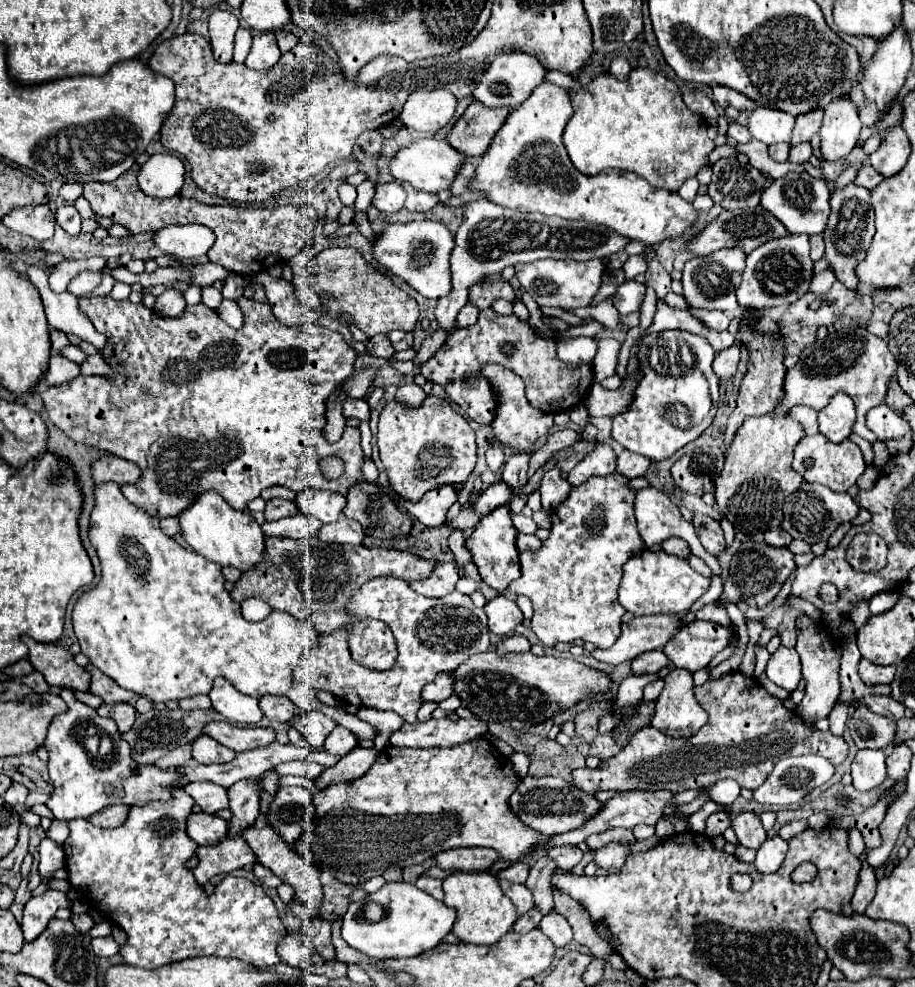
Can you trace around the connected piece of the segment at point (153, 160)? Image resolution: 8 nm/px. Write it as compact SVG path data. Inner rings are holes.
M153 154L139 170L139 188L153 198L173 198L183 182L185 168L173 154Z

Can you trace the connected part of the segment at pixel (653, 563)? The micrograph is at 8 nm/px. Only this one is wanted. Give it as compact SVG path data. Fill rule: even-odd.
M647 550L639 558L627 560L619 586L619 604L633 616L647 614L681 614L701 598L709 588L709 578L695 572L685 558L667 554L665 550Z

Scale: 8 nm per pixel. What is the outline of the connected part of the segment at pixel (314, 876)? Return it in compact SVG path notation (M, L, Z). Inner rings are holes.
M253 824L253 826L245 828L245 830L241 832L241 836L249 842L251 850L255 852L257 860L259 860L263 866L267 866L267 868L269 868L275 876L279 876L283 882L291 884L291 886L295 888L295 892L299 894L301 902L305 902L305 904L309 904L311 908L319 910L321 900L323 900L323 886L321 886L321 882L319 882L319 870L317 870L315 866L311 866L303 856L295 854L295 850L291 850L291 846L289 846L287 842L283 842L283 840L279 838L279 834L275 834L275 830L271 830L271 826L267 826L267 824L261 824L261 826Z

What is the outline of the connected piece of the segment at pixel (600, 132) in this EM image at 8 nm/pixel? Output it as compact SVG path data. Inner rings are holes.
M633 68L625 80L617 80L605 72L599 78L593 78L587 86L575 86L567 92L571 96L575 114L565 126L563 144L573 166L583 174L595 176L603 168L619 168L635 172L655 188L677 192L687 178L693 178L699 168L707 164L707 156L715 148L713 140L707 136L707 122L683 104L679 88L663 74L649 68Z

